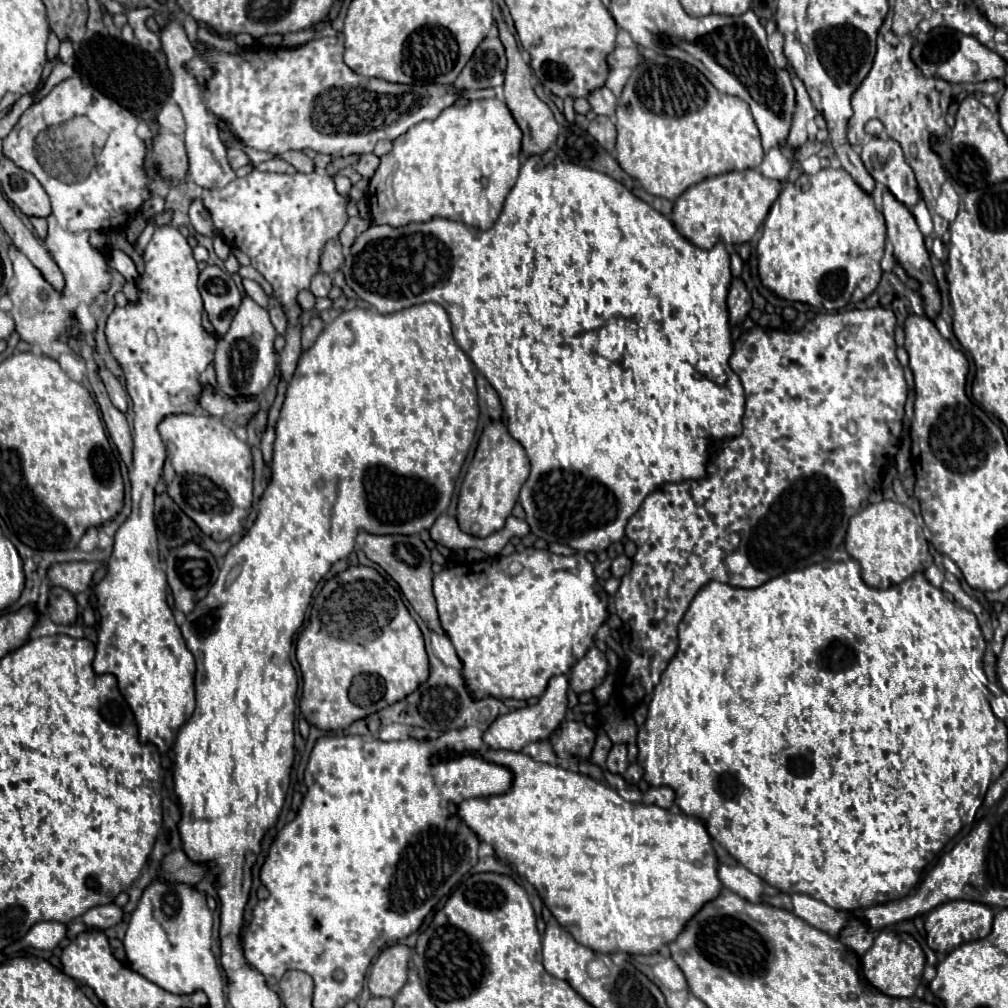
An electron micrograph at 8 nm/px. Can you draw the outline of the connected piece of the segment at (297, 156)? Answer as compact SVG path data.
M286 151L286 153L278 155L278 157L292 163L296 167L296 171L300 171L300 173L310 173L314 169L314 161L310 157L306 157L302 151Z

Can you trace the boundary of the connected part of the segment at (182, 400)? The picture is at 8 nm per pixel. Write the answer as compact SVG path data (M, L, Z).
M166 225L166 227L158 227L144 251L144 263L146 263L146 271L144 275L138 277L136 281L136 287L138 287L138 301L136 303L128 303L126 307L114 307L114 311L108 315L106 319L106 341L108 341L108 347L110 347L110 353L112 357L122 365L122 371L124 371L124 377L126 377L126 391L132 399L132 405L134 405L134 451L132 451L132 465L130 465L130 483L132 483L132 513L130 517L122 523L122 527L116 531L116 539L114 539L114 551L112 551L112 557L108 561L108 573L106 577L92 587L92 595L96 597L98 601L98 613L100 613L100 631L98 631L98 643L96 643L96 659L94 659L94 671L96 673L112 673L116 675L118 679L118 687L120 687L120 693L124 695L124 699L128 701L128 705L132 707L134 711L134 717L136 717L136 723L138 723L138 733L140 733L140 741L142 743L154 743L162 753L168 751L172 745L174 745L174 739L180 731L180 727L190 719L192 711L194 711L194 657L192 653L188 651L182 635L180 635L180 629L174 621L174 615L172 615L172 609L168 607L166 603L166 575L160 567L160 559L158 559L158 541L156 541L156 525L154 525L154 487L162 475L162 465L164 465L164 459L166 459L166 451L164 451L164 443L160 439L160 433L158 433L158 423L166 417L166 415L172 415L172 413L192 413L196 407L198 407L198 401L200 401L200 395L202 395L202 385L200 385L200 375L204 373L204 369L212 363L214 359L214 351L216 351L216 343L218 339L210 333L204 331L202 327L202 309L204 309L204 303L200 299L200 291L196 287L196 281L198 281L198 265L196 265L196 259L192 255L192 247L188 245L186 237L172 225Z

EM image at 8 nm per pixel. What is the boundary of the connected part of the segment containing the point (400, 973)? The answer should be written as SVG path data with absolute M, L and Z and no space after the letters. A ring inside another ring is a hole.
M400 943L390 945L380 953L368 977L368 989L374 997L396 997L406 983L410 955L412 949Z

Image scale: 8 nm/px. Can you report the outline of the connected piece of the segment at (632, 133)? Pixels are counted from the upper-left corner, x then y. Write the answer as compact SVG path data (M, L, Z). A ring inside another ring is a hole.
M666 55L634 67L616 107L616 131L620 167L650 195L670 201L706 177L756 169L764 159L748 103L716 91L696 67Z

